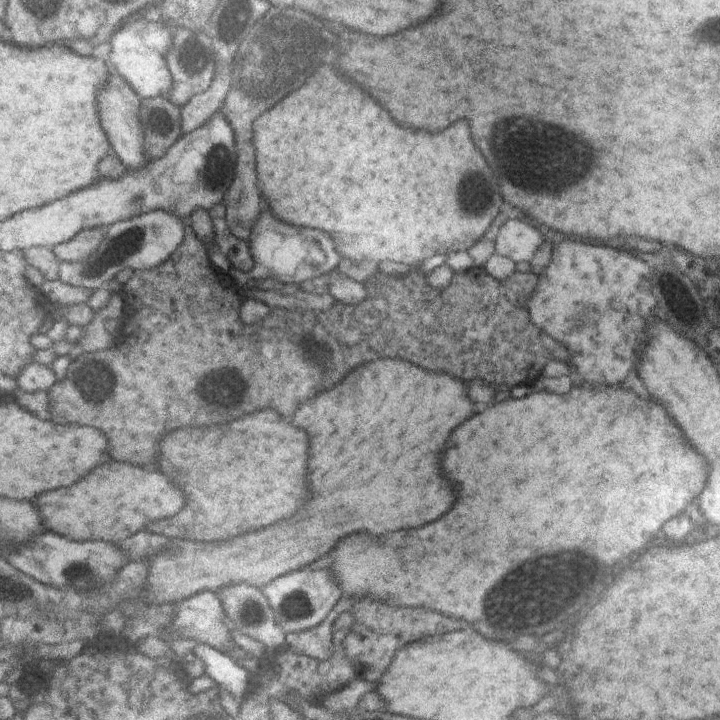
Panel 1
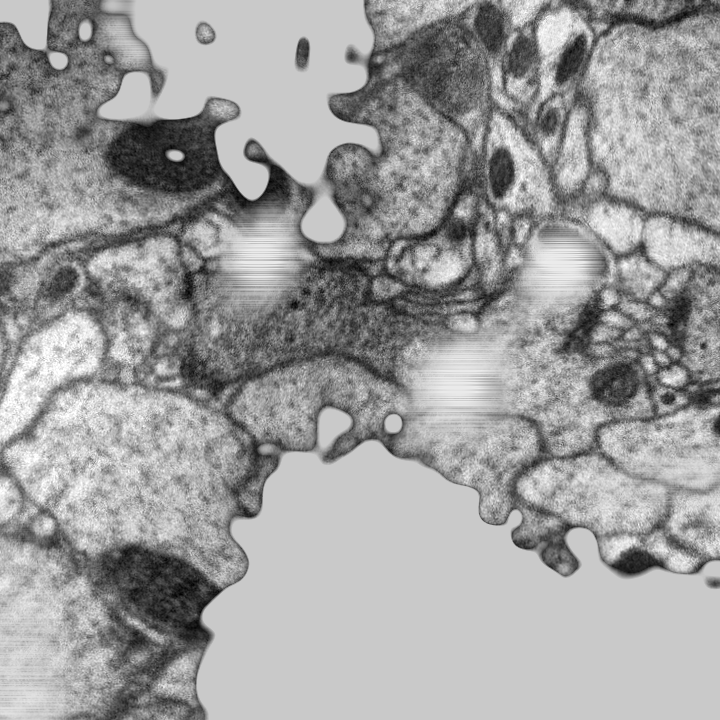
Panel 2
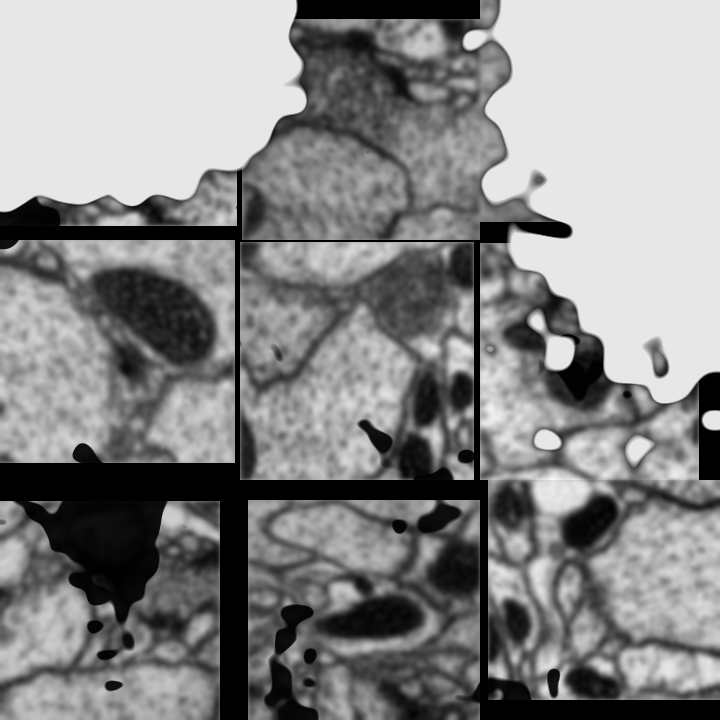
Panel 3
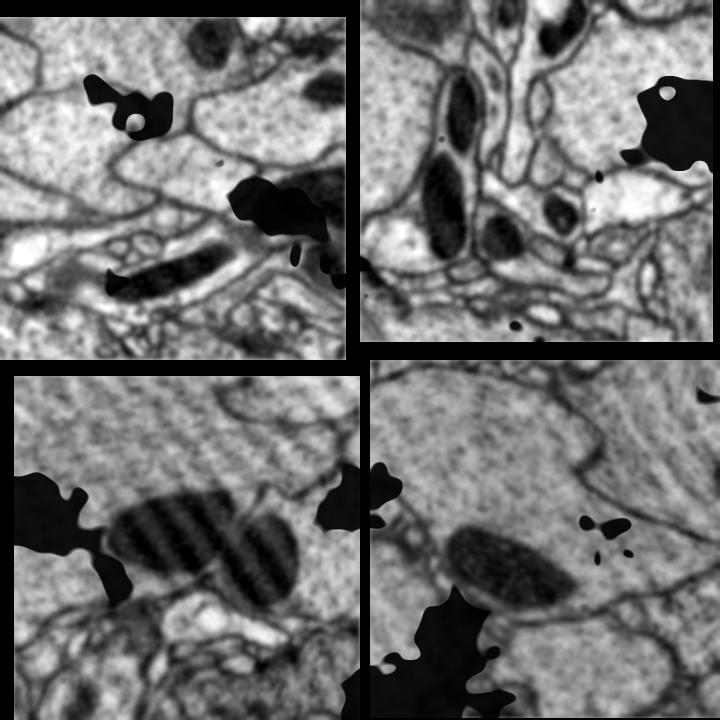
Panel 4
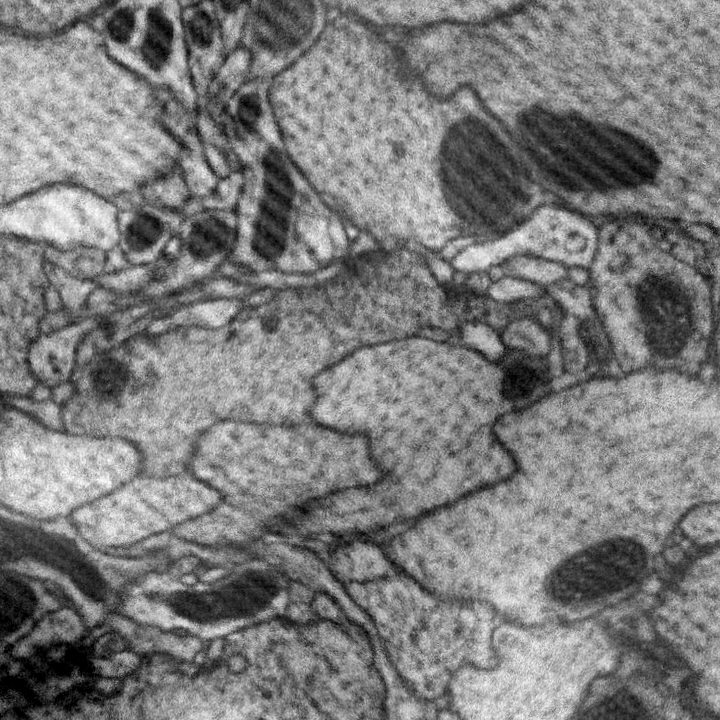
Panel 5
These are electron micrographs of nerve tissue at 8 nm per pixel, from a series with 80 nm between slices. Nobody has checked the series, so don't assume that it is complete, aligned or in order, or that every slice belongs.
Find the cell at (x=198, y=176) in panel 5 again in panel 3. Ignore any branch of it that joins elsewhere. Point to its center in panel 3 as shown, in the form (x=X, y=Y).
(x=579, y=506)

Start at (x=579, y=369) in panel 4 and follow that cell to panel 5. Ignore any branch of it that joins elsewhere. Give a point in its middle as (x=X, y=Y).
(x=486, y=341)

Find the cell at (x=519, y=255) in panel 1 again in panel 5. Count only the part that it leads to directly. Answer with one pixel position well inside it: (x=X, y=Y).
(x=554, y=233)

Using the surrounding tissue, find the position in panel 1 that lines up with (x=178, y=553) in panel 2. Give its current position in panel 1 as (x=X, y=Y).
(x=539, y=550)

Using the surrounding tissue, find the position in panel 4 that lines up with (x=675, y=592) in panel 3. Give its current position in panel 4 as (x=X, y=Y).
(x=632, y=120)

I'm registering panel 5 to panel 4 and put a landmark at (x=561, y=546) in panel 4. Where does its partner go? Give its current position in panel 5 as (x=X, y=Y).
(x=532, y=552)

